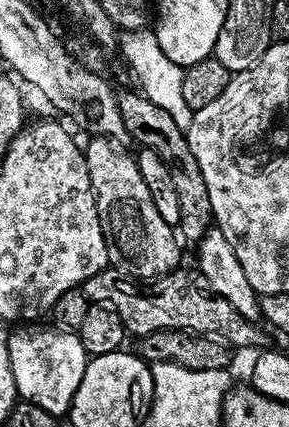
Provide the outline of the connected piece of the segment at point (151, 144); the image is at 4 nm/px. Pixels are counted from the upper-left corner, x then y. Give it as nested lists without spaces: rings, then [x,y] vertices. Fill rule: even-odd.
[[[132,89],[118,90],[115,93],[117,111],[121,111],[121,123],[125,127],[127,137],[136,141],[136,146],[149,151],[157,151],[157,155],[165,159],[169,167],[169,175],[173,175],[173,184],[177,190],[177,203],[181,203],[178,232],[184,238],[187,236],[192,243],[198,243],[203,240],[208,229],[213,225],[209,187],[205,187],[205,175],[201,175],[201,167],[197,167],[197,159],[189,147],[186,132],[181,127],[177,127],[177,123],[173,123],[169,111],[157,107],[157,103],[153,103],[142,91]]]

